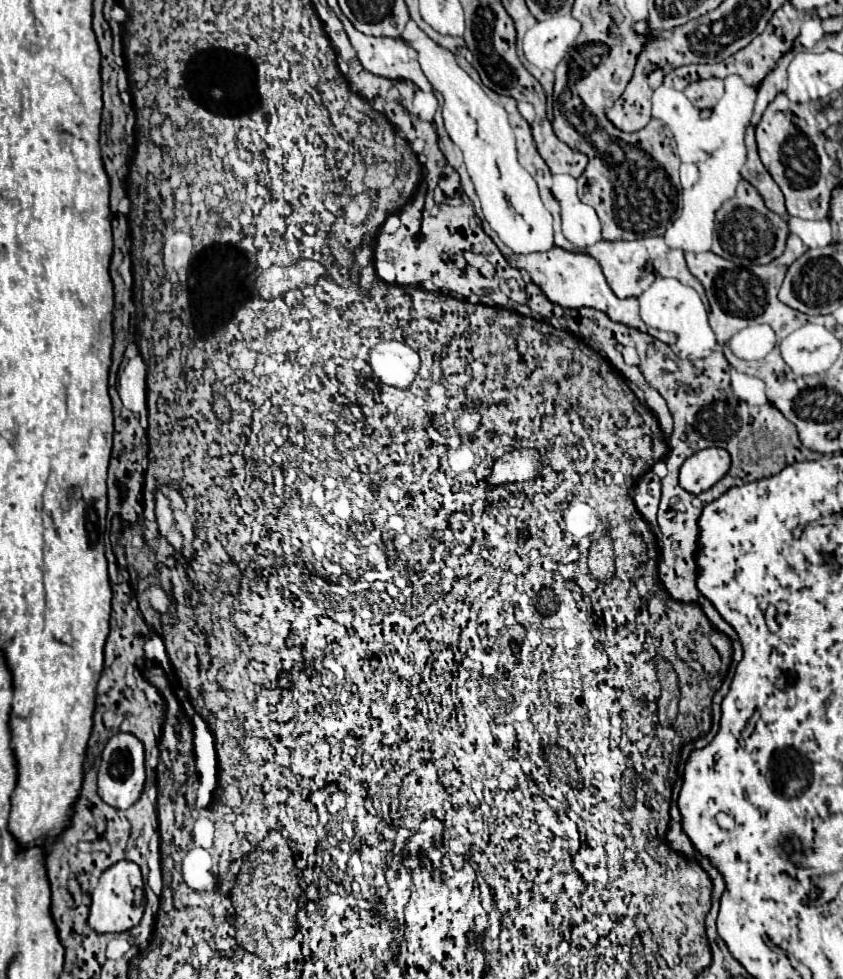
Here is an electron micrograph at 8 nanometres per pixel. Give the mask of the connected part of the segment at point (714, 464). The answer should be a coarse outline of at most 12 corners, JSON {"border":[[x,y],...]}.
{"border":[[726,449],[694,453],[680,485],[694,495],[716,485],[730,467]]}

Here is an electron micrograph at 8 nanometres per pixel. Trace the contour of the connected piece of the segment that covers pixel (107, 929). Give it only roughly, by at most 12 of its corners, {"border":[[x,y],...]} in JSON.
{"border":[[132,861],[106,869],[88,925],[122,933],[142,919],[142,873]]}

